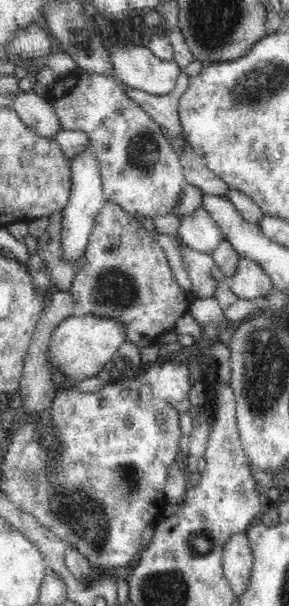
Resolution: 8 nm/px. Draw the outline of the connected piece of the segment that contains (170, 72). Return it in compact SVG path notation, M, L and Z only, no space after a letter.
M110 40L110 42L116 42L116 44L112 44L110 54L108 54L109 68L112 69L112 73L120 81L124 81L124 84L133 89L143 90L148 94L164 96L172 92L172 89L175 87L175 82L179 78L179 72L182 71L179 63L174 58L172 60L160 60L146 46L118 44L120 40Z

